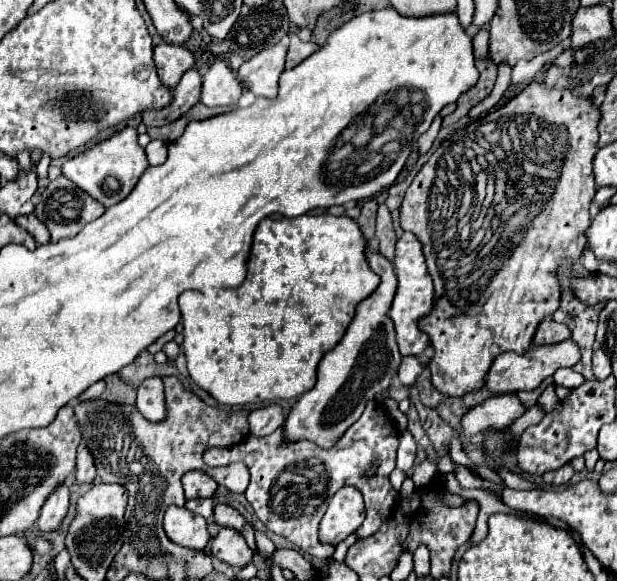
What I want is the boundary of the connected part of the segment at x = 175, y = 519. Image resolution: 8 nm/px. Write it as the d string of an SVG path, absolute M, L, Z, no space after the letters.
M169 507L163 517L163 529L167 537L189 549L203 549L209 541L207 521L199 515L193 515L185 507Z

